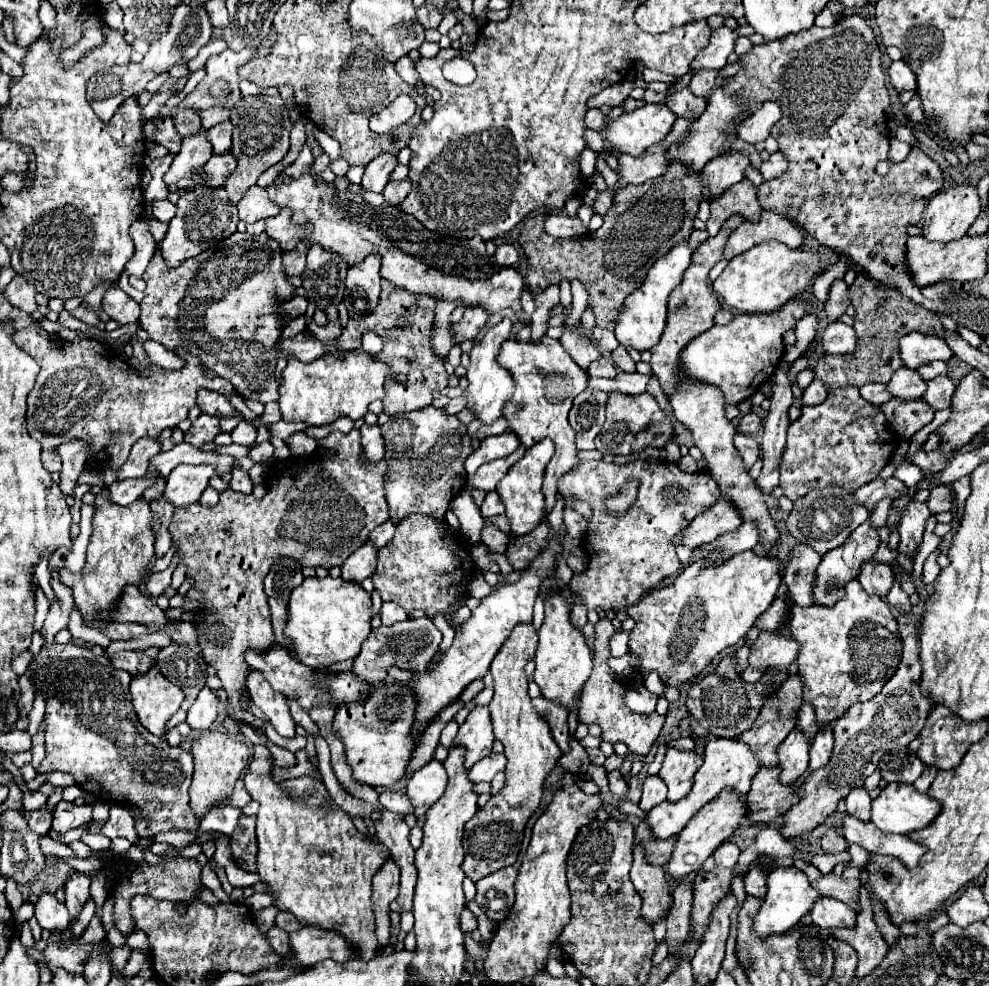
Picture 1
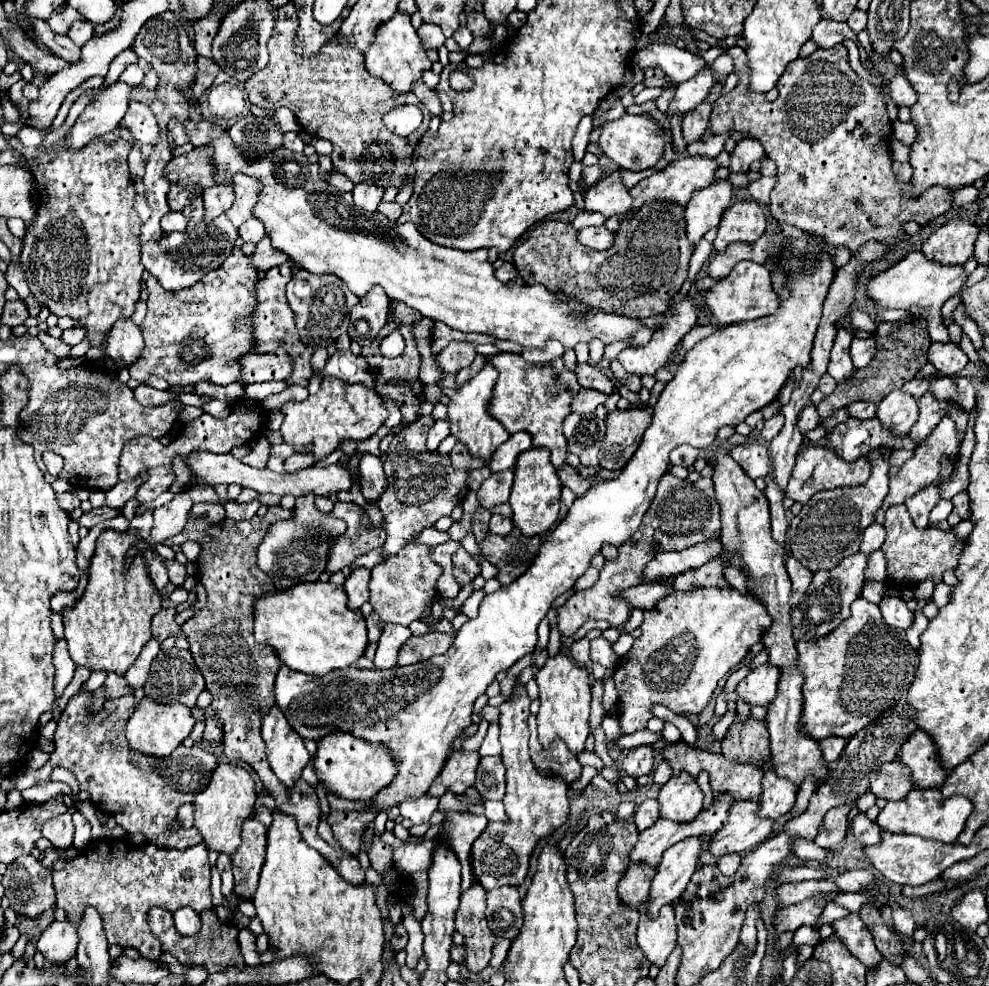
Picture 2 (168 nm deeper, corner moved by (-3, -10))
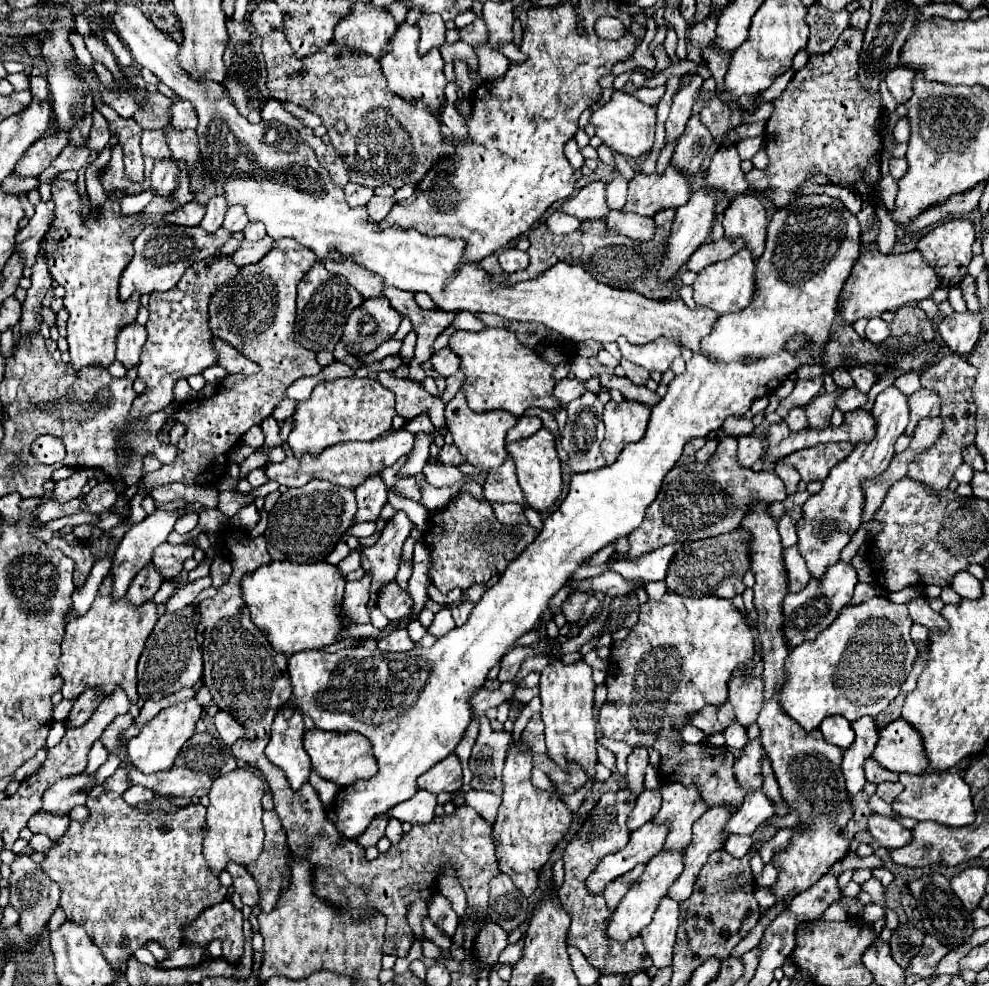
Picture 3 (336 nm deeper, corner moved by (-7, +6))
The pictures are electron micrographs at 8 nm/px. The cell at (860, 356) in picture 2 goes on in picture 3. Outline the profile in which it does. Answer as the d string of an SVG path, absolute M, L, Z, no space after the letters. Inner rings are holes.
M871 318L871 320L867 322L867 330L865 330L865 338L867 338L867 340L879 344L879 342L883 342L889 334L891 334L889 324L883 322L881 318Z

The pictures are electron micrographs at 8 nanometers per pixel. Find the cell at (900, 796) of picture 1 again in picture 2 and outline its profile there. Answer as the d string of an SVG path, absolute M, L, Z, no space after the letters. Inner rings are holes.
M913 788L903 800L897 800L897 802L889 800L887 806L879 812L877 824L881 830L887 830L891 834L915 834L927 840L953 842L961 834L965 820L969 818L971 812L973 812L973 806L965 796L943 798L941 792L935 788L929 788L929 790Z

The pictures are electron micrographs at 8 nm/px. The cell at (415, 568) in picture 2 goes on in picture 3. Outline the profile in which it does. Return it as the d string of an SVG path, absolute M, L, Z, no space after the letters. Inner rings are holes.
M391 582L391 584L387 584L387 586L379 592L377 608L379 608L391 622L395 622L395 620L405 618L405 616L411 612L413 600L411 600L411 596L409 596L407 592L401 592L401 588L399 588L395 582Z

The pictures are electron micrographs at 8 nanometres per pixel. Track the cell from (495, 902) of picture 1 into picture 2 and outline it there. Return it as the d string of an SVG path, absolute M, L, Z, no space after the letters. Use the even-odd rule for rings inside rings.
M501 886L487 892L487 922L495 936L513 940L519 934L523 912L517 886Z

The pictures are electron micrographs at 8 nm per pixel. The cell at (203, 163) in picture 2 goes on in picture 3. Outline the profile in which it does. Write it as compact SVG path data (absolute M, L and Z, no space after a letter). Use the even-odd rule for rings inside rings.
M175 160L157 162L151 174L153 174L151 176L151 190L157 196L169 196L177 188L179 168L177 168L177 162Z

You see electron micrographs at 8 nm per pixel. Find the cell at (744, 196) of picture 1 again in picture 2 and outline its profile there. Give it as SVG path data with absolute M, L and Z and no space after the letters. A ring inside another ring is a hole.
M755 200L735 202L721 216L719 234L715 238L715 250L723 252L731 242L755 242L767 226L763 206Z

